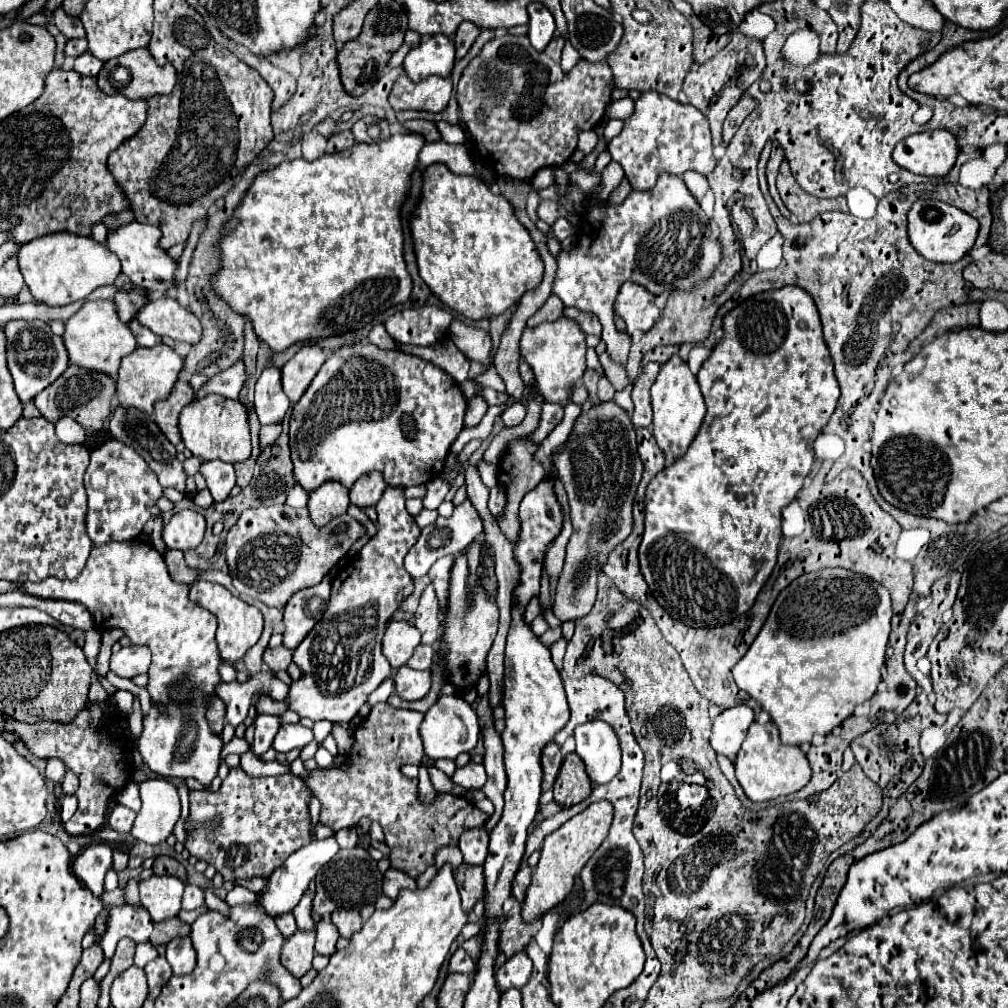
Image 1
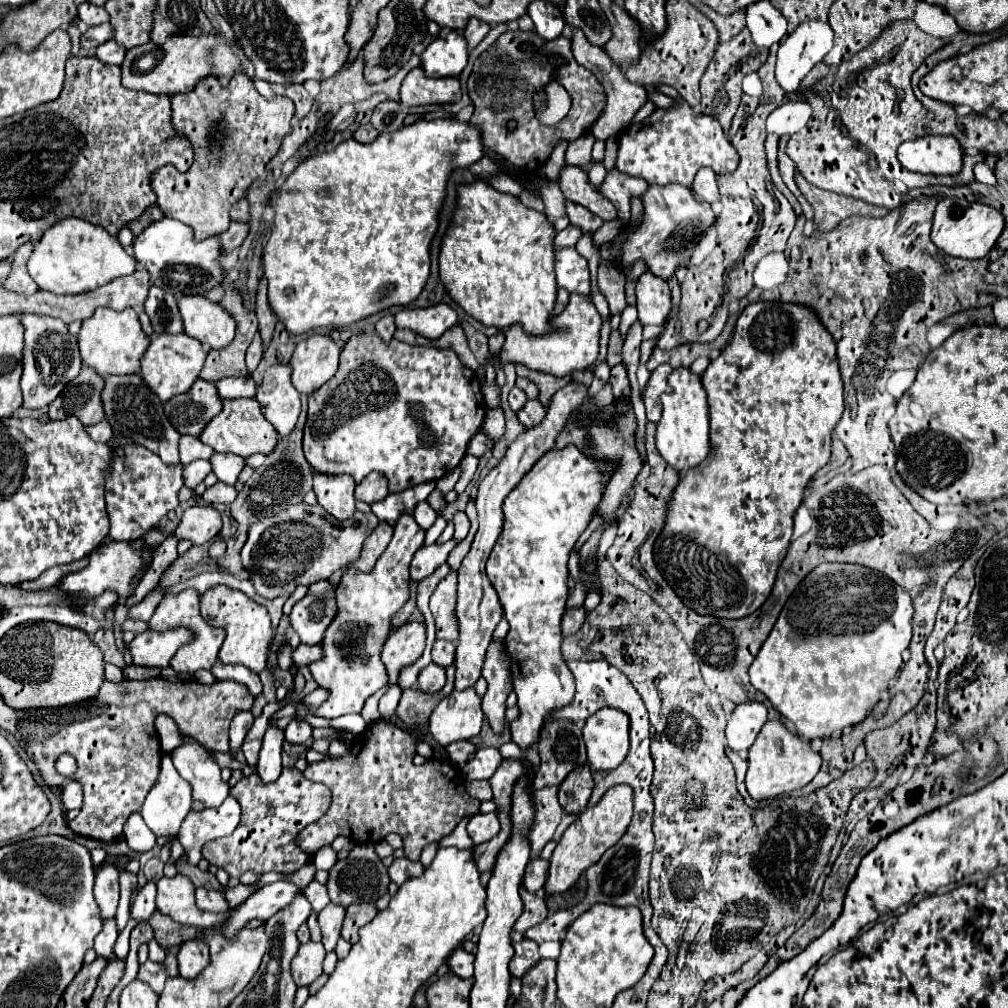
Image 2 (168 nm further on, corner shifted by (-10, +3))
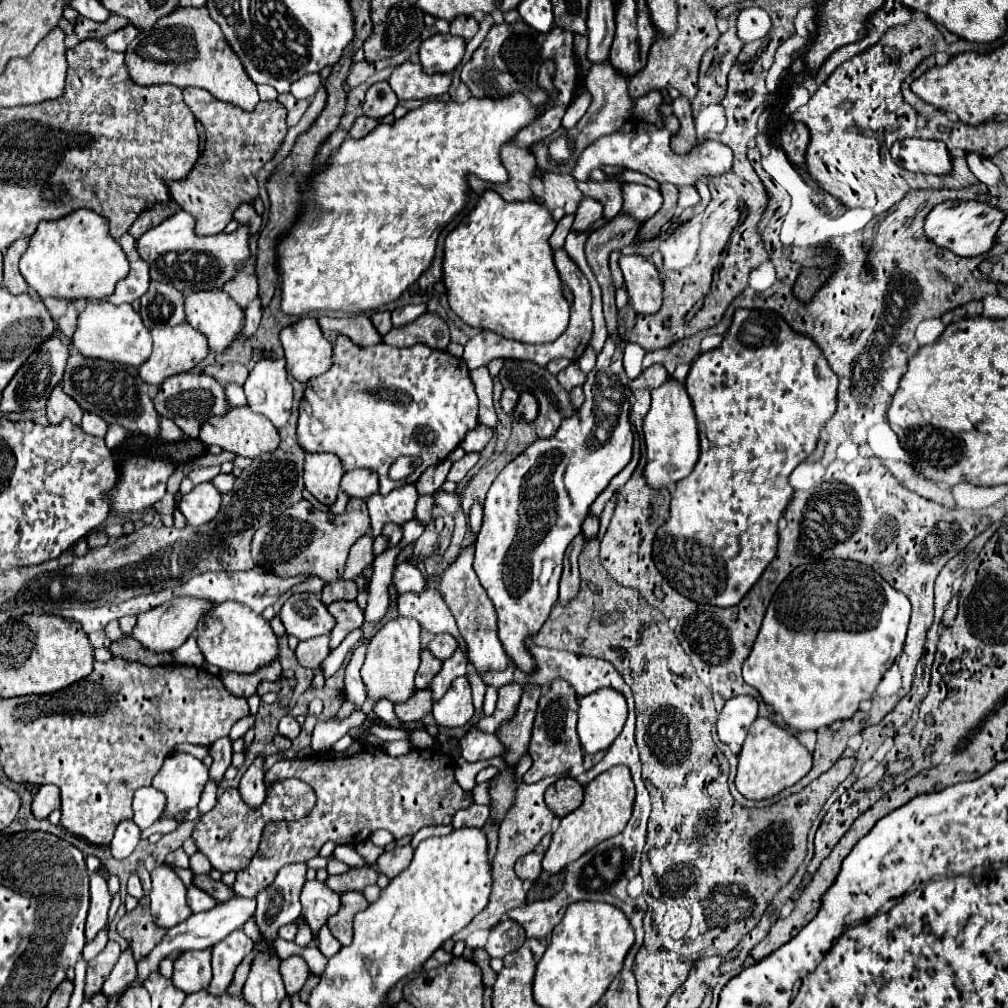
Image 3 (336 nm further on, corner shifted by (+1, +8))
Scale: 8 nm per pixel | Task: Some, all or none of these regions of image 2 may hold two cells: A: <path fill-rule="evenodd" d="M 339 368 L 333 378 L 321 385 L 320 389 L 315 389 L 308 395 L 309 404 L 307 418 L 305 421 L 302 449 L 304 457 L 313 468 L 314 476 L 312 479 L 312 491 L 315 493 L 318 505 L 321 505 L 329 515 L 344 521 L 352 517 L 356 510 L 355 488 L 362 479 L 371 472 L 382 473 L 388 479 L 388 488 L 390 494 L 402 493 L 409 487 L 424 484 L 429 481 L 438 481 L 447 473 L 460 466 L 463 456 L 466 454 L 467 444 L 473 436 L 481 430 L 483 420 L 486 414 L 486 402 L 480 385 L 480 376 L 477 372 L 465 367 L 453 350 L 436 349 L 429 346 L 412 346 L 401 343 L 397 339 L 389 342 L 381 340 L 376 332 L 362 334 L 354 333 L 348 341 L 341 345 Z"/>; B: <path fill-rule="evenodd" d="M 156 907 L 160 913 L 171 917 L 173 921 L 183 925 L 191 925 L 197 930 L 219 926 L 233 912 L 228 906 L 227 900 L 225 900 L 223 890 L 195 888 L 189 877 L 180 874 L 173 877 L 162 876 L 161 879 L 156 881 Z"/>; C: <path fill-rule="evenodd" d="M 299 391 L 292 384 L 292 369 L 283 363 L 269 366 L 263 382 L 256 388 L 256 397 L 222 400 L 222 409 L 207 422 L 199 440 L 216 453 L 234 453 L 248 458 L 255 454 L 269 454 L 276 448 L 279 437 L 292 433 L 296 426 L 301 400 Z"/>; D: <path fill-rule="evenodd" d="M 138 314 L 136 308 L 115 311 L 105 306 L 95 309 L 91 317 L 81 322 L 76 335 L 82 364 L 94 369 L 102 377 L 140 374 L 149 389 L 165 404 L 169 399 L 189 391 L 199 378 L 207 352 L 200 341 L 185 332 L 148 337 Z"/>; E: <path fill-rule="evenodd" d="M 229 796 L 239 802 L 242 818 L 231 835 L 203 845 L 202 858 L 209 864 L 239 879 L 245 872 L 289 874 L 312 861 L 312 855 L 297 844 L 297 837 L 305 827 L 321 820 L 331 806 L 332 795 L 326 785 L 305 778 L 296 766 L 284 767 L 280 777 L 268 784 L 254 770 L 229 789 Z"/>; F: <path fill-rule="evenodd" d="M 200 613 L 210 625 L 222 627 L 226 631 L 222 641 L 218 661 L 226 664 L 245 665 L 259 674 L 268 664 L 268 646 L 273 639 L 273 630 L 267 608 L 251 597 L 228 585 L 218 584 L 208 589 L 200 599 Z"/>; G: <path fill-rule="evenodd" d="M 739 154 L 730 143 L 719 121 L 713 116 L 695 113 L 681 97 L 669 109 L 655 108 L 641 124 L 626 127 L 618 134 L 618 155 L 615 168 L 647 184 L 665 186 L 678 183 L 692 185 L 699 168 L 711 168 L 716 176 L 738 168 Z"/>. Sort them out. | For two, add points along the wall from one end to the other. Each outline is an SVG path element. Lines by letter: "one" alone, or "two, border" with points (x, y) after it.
A: two, border (314, 473), (346, 473), (356, 483)
B: two, border (196, 888), (194, 892), (195, 903), (203, 910), (218, 913), (229, 909)
C: two, border (256, 397), (262, 414), (279, 436)
D: two, border (150, 338), (148, 347), (139, 360), (140, 373)
E: one
F: one
G: one

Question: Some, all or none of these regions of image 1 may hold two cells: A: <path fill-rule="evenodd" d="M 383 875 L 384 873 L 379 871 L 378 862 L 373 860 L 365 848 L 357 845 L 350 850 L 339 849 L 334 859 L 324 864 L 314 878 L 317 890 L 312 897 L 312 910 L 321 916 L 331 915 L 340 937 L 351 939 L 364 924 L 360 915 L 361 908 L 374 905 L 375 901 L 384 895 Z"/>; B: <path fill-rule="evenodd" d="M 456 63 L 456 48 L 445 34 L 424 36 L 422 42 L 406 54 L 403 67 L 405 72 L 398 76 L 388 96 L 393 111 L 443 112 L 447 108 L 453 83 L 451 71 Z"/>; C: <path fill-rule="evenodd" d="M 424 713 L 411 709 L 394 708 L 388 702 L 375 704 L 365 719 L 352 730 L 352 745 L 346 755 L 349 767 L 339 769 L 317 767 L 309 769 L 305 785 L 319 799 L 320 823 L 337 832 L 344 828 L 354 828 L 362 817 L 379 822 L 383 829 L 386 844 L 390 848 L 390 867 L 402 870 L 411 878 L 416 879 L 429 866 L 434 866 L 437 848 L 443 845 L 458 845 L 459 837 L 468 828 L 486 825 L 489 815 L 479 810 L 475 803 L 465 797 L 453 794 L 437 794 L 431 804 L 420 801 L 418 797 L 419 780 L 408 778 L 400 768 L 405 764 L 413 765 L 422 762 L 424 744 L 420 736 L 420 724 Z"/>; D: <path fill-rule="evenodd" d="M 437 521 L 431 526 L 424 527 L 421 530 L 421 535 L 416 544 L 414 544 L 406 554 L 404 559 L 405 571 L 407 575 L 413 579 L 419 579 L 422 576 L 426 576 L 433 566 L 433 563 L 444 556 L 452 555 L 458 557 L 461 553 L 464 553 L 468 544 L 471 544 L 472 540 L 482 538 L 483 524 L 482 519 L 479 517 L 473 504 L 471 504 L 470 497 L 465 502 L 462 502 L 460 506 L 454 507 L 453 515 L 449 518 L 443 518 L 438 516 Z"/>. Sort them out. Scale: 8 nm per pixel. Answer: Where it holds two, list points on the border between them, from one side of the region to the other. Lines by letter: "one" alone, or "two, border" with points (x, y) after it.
A: two, border (359, 911), (352, 908), (339, 908), (331, 915)
B: two, border (404, 73), (415, 81), (433, 74), (449, 77)
C: one
D: one

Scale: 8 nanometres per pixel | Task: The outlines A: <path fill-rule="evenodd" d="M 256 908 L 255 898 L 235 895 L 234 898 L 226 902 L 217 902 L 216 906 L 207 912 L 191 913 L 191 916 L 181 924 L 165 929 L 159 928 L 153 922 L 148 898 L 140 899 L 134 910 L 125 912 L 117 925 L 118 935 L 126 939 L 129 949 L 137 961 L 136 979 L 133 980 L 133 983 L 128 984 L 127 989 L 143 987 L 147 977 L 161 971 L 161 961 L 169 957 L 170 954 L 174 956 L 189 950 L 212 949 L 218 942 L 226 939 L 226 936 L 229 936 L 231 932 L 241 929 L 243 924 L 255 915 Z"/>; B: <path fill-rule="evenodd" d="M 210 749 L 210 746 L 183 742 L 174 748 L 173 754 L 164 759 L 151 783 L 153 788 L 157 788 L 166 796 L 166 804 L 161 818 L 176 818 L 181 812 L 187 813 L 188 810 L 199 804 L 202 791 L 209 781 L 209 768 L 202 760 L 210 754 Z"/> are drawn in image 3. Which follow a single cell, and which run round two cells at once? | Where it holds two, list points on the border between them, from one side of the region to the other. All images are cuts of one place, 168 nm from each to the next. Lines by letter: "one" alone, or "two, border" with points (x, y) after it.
A: two, border (167, 929), (154, 947), (142, 959), (137, 961)
B: two, border (173, 753), (184, 751), (191, 753), (201, 760)

